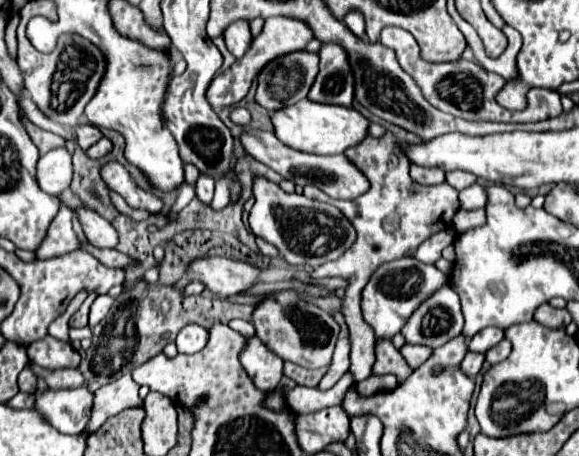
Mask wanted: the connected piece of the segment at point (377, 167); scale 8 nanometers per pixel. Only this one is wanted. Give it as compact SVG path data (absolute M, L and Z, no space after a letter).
M385 133L383 137L375 139L375 137L365 137L361 143L357 143L355 147L349 147L345 151L345 157L351 159L353 163L357 163L357 169L369 179L371 187L365 195L353 199L353 201L337 201L337 199L331 199L329 195L325 195L321 189L317 189L315 185L307 185L305 187L305 195L309 199L317 199L317 201L325 201L325 203L331 203L335 205L355 227L357 231L357 239L353 243L353 247L349 251L345 251L345 255L337 261L329 261L317 269L311 271L313 277L343 277L347 281L359 281L359 279L367 279L367 283L371 277L371 273L385 261L393 261L393 259L403 259L403 257L411 257L417 247L433 233L437 231L443 231L445 229L445 211L447 211L447 229L451 227L451 221L453 221L453 215L459 211L459 193L449 187L447 183L441 183L441 185L433 185L433 187L427 187L427 185L419 185L415 183L411 177L409 177L409 161L405 157L405 153L401 151L397 139L393 133Z

